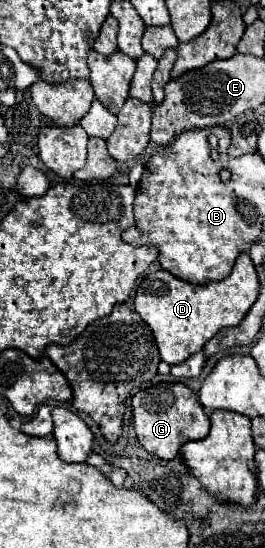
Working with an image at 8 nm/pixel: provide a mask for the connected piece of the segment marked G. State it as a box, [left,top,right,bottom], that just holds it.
[133,382,209,460]

